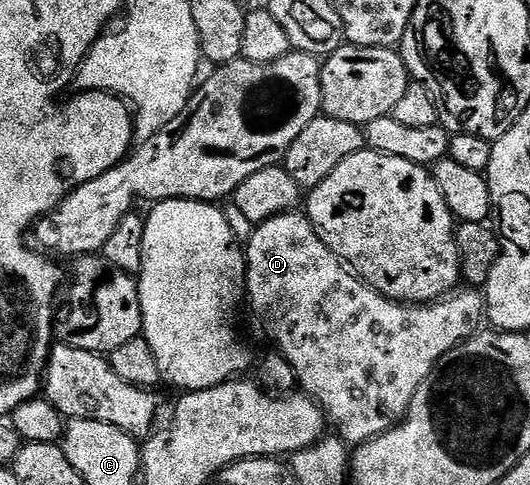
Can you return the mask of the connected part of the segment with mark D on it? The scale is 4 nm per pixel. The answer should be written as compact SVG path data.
M303 212L280 213L276 217L266 219L261 225L255 226L251 232L252 238L249 239L248 245L246 241L247 300L252 300L252 309L260 316L260 321L264 324L265 331L272 336L272 341L276 344L273 346L278 347L278 351L288 360L290 367L294 367L299 388L323 409L325 418L330 422L331 428L333 425L337 429L333 430L349 446L355 447L363 445L366 441L373 441L375 437L382 436L387 429L392 429L394 426L399 425L404 420L405 415L408 414L408 408L418 391L418 387L422 387L424 380L432 374L434 367L442 359L442 355L446 355L456 345L461 345L467 337L471 337L473 333L481 328L482 322L485 320L484 295L476 287L464 287L451 295L441 297L438 301L427 303L391 301L386 295L382 295L377 289L371 289L365 281L361 281L339 257L334 255L334 251L330 251L330 247L326 247L326 243L322 243L322 239L316 233L315 227L309 223L307 216Z

